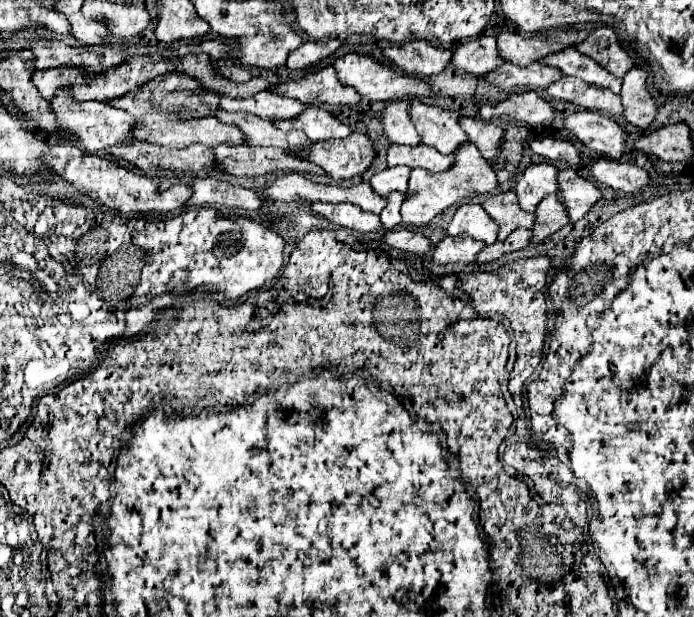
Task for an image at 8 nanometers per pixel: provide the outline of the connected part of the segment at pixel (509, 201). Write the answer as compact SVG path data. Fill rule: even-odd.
M501 192L501 194L491 194L485 196L483 204L485 212L499 224L499 240L505 240L515 228L531 228L535 216L521 210L517 204L515 192Z

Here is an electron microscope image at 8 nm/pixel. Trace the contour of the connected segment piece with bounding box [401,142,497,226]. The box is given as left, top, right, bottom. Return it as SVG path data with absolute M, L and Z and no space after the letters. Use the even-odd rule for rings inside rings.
M467 142L467 144L463 144L463 148L459 148L459 152L455 152L455 164L447 172L433 174L427 170L411 170L407 198L401 206L403 224L407 224L407 226L427 224L437 214L441 214L445 208L449 208L451 204L459 202L463 198L473 198L479 194L493 192L495 186L497 186L497 178L495 178L495 172L491 170L491 162L487 162L479 154L479 150L471 142Z

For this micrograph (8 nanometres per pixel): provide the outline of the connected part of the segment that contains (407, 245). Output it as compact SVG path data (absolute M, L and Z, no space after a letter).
M407 228L403 230L389 230L385 236L383 236L383 242L393 246L393 248L399 248L403 252L411 252L411 254L423 254L431 248L431 242L419 234L419 232L411 232Z

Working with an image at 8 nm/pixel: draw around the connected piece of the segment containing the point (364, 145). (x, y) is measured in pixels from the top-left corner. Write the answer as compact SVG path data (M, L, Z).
M353 132L343 140L313 142L311 148L295 152L295 156L303 156L319 164L335 180L349 180L369 168L375 158L375 148L369 136Z

